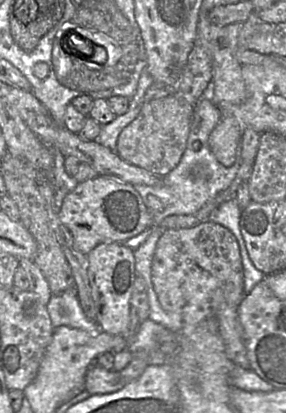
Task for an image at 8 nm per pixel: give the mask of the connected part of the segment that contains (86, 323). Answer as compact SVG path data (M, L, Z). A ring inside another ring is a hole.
M75 288L58 295L53 294L46 309L54 329L59 326L68 326L83 330L88 334L95 334L100 331L95 321L85 314Z

